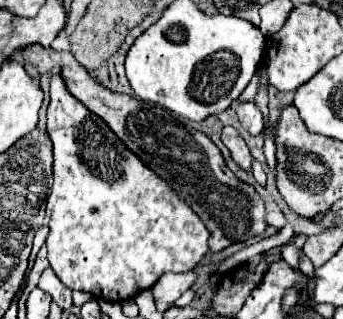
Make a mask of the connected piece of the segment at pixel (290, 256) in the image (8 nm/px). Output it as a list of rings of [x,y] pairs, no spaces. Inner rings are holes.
[[[282,244],[282,246],[280,246],[280,254],[282,254],[282,258],[284,258],[288,264],[298,264],[300,250],[298,250],[294,244]]]

